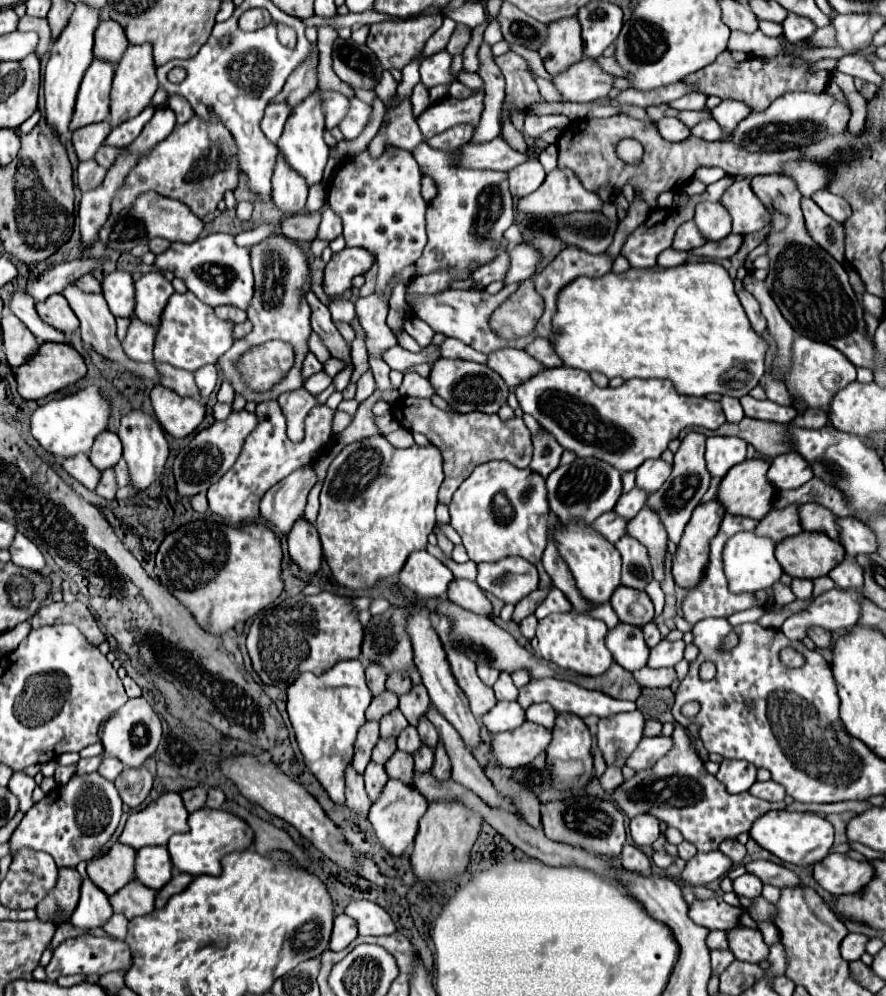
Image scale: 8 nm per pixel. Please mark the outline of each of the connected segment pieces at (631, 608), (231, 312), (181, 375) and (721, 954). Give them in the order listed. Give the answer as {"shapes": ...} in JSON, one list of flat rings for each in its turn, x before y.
{"shapes":[[[620,585,614,591,610,605,614,607,618,619,624,623,630,623,630,625,642,627,642,625,650,623,654,617,654,607,652,607,650,597,644,591,634,591,624,585]],[[216,307,214,311,216,311,218,319,222,319,222,321,234,321,234,323,238,323,240,317,234,317,234,315,242,315,244,317,244,313,238,311,238,309,234,309,234,307]],[[156,363,156,369,158,369,162,385,170,387,178,395,194,395,196,399,200,399,198,387,194,383,194,375,190,371,176,369,176,367,168,365,168,363]],[[710,951,710,957,712,957,712,975,714,977,720,977,728,965,734,961,734,955,730,951]]]}

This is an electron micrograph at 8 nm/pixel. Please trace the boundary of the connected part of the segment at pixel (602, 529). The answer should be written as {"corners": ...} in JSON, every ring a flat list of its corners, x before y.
{"corners":[[612,511,606,513,606,515,600,515,594,523,592,523,592,529,602,535,606,541,610,543,616,543,624,533,626,533,626,521,624,519,618,519,618,515,614,515]]}

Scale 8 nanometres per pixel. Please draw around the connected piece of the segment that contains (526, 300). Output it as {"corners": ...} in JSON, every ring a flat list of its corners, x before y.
{"corners":[[530,277,530,279,526,279,526,281,522,281,520,283,520,289,518,289,518,293,514,293,510,299,506,299,506,303,502,303,502,307,498,309,498,317,500,317,500,321,502,323,494,323,494,321,490,321,492,325,494,325,494,329,502,335,502,337,518,337,518,335,526,335,526,333,530,333,532,329,534,329,534,323,540,319,540,315,543,314,544,311,544,299,538,295,538,291,534,289,534,279]]}

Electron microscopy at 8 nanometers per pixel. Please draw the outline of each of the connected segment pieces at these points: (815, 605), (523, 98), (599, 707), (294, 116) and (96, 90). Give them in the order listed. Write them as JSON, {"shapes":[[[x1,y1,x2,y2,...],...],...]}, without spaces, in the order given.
{"shapes":[[[830,589,816,597,806,609,790,615,780,627,790,639,804,639,812,627,822,627,826,631,850,629,856,625,860,607,858,599,862,591,842,591]],[[502,55,502,57,496,57,494,61,502,69,504,79,506,79,506,101,504,101,504,109,502,109,502,119,510,117,510,107,508,107,510,101,514,101,518,105,518,109,522,113,526,113,530,103,540,101,538,85,534,83,534,79,528,73,526,59,518,57,518,55]],[[546,677,546,679,532,679,528,685,524,685,520,689,520,695,516,699,524,709,528,709,534,703,550,703,552,709,556,713,574,713,578,717,586,717,586,715,596,715,596,717,608,717,614,713,622,713,622,711,634,711,636,703,632,701,620,701,620,699,610,699,608,695,602,695,600,691,588,691,576,683,570,681,560,681,554,677]],[[312,93,310,97,306,97,288,117,286,127,282,137,278,139,278,149,284,155,286,163,290,165,292,171,296,171,300,177,306,179,306,185,312,187,316,183,322,181,322,173,328,161,328,145,322,139,324,133,324,119,322,119,322,109,318,107,318,93]],[[94,59,90,63,78,91,70,131,90,123,106,121,110,117,110,89,112,89,114,71,116,65,104,59]]]}

